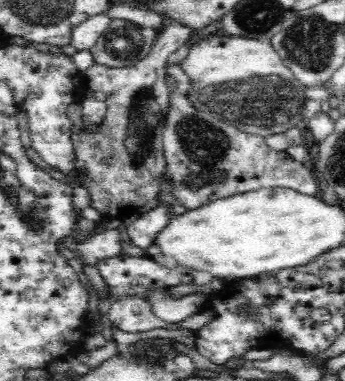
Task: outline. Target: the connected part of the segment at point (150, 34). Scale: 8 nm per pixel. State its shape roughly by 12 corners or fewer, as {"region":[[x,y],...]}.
{"region":[[112,19],[94,63],[120,68],[147,57],[153,28]]}

